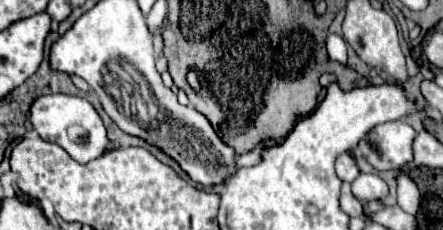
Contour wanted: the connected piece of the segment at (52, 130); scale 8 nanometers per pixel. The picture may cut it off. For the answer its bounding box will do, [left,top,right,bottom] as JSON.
[29,93,109,163]

